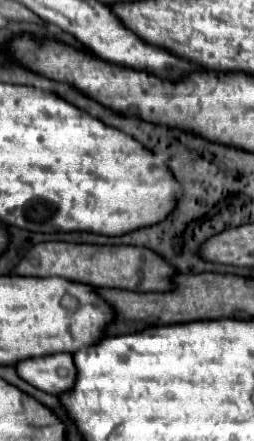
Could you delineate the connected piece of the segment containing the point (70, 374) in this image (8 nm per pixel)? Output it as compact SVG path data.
M51 354L21 360L17 364L17 372L31 386L59 396L59 392L69 392L73 388L77 368L71 354Z

